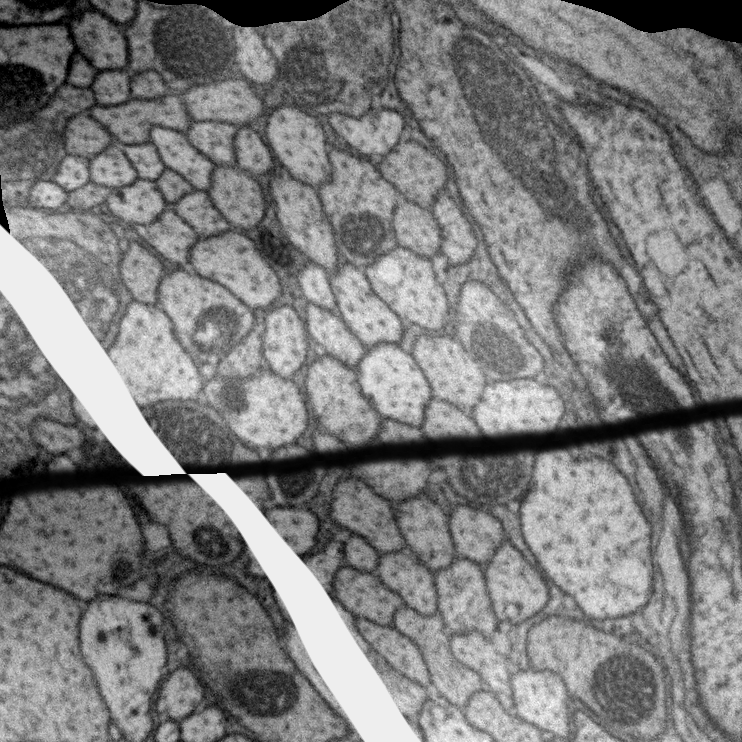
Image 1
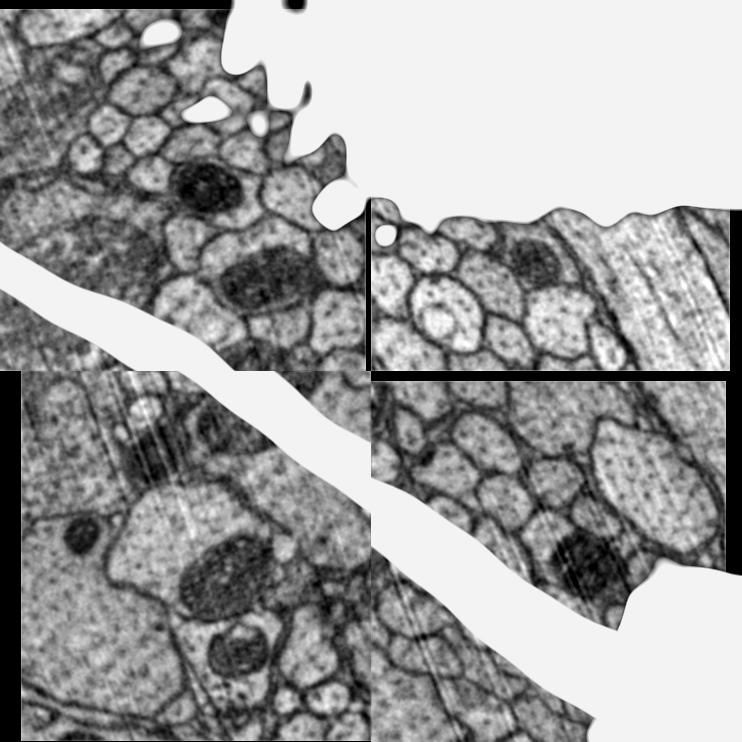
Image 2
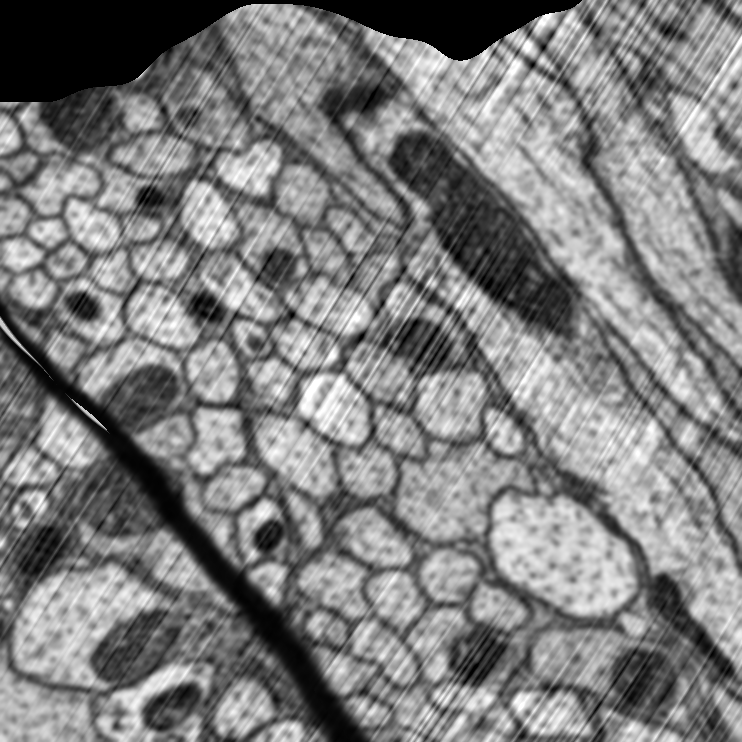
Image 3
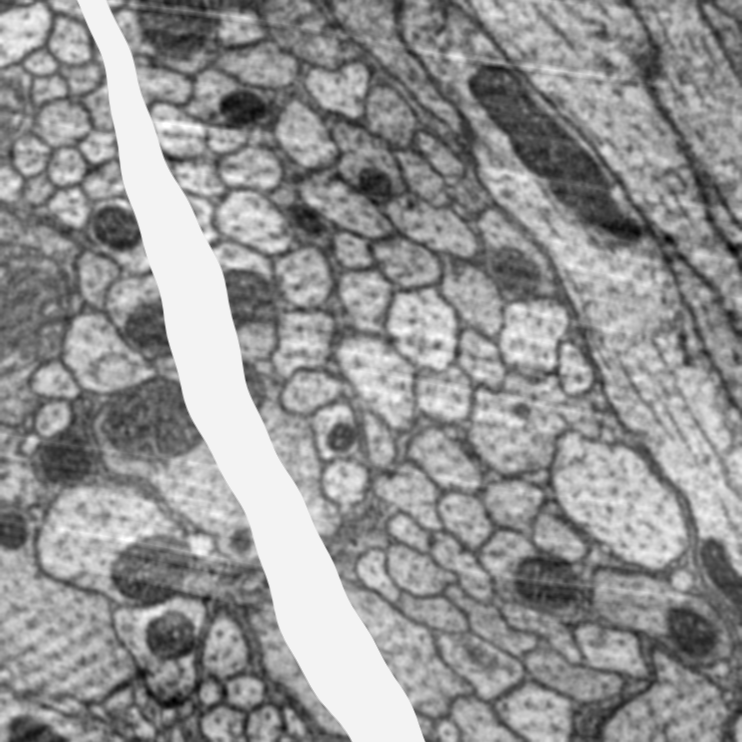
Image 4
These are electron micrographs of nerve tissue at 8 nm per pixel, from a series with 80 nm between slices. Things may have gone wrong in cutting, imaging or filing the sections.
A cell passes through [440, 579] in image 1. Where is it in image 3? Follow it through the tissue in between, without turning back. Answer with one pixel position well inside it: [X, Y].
[449, 650]

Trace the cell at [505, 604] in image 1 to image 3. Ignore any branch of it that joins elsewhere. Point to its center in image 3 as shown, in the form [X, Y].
[490, 607]

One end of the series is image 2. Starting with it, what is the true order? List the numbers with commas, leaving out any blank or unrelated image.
2, 4, 3, 1

